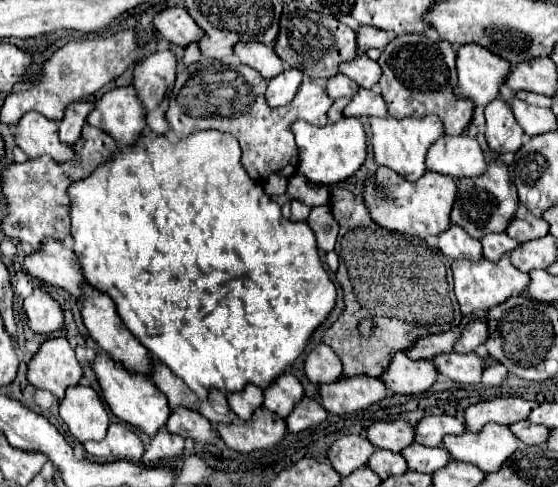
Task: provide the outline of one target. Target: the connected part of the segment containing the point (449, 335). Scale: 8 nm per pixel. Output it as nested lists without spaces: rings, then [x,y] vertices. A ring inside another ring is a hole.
[[[453,330],[439,332],[439,334],[429,334],[429,336],[417,338],[413,342],[413,346],[407,348],[405,352],[413,360],[429,360],[431,356],[437,356],[441,352],[451,352],[455,340],[457,340],[457,334]]]

